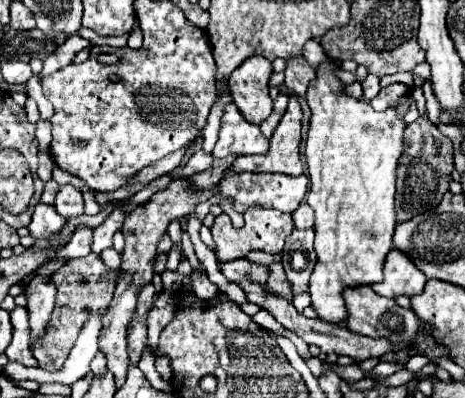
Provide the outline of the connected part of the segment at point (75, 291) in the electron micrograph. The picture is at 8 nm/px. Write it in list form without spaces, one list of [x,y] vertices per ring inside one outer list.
[[[89,253],[81,259],[67,259],[53,275],[51,283],[57,287],[57,301],[53,311],[53,321],[49,323],[49,333],[45,335],[45,341],[41,345],[33,345],[33,355],[39,361],[39,367],[45,371],[59,371],[65,363],[65,357],[69,355],[69,349],[73,347],[81,327],[85,321],[89,321],[95,315],[105,315],[107,307],[113,299],[115,285],[121,277],[123,269],[107,269],[103,259],[97,253]]]

